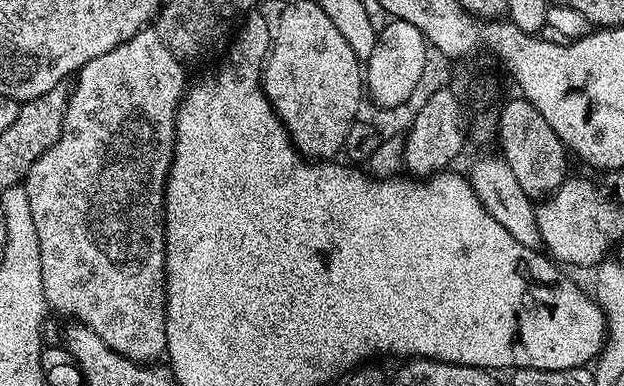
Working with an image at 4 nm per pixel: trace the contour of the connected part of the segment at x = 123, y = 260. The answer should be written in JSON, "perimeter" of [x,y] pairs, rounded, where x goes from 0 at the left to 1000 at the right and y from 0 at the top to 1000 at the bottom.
{"perimeter":[[[244,73],[226,78],[199,104],[199,114],[167,135],[167,145],[154,145],[154,155],[141,155],[141,166],[135,166],[117,205],[96,363],[90,363],[90,373],[77,383],[77,394],[71,394],[58,425],[51,425],[38,464],[45,528],[51,539],[51,573],[58,580],[58,611],[64,611],[64,715],[71,725],[75,795],[82,806],[112,813],[106,819],[117,819],[147,850],[147,860],[154,860],[154,870],[160,870],[160,881],[167,881],[179,912],[192,912],[192,922],[213,938],[236,943],[252,940],[266,912],[266,560],[260,541],[266,526],[266,459],[272,451],[272,427],[279,412],[285,275],[301,223],[292,171],[287,150],[263,124],[256,93]]]}

